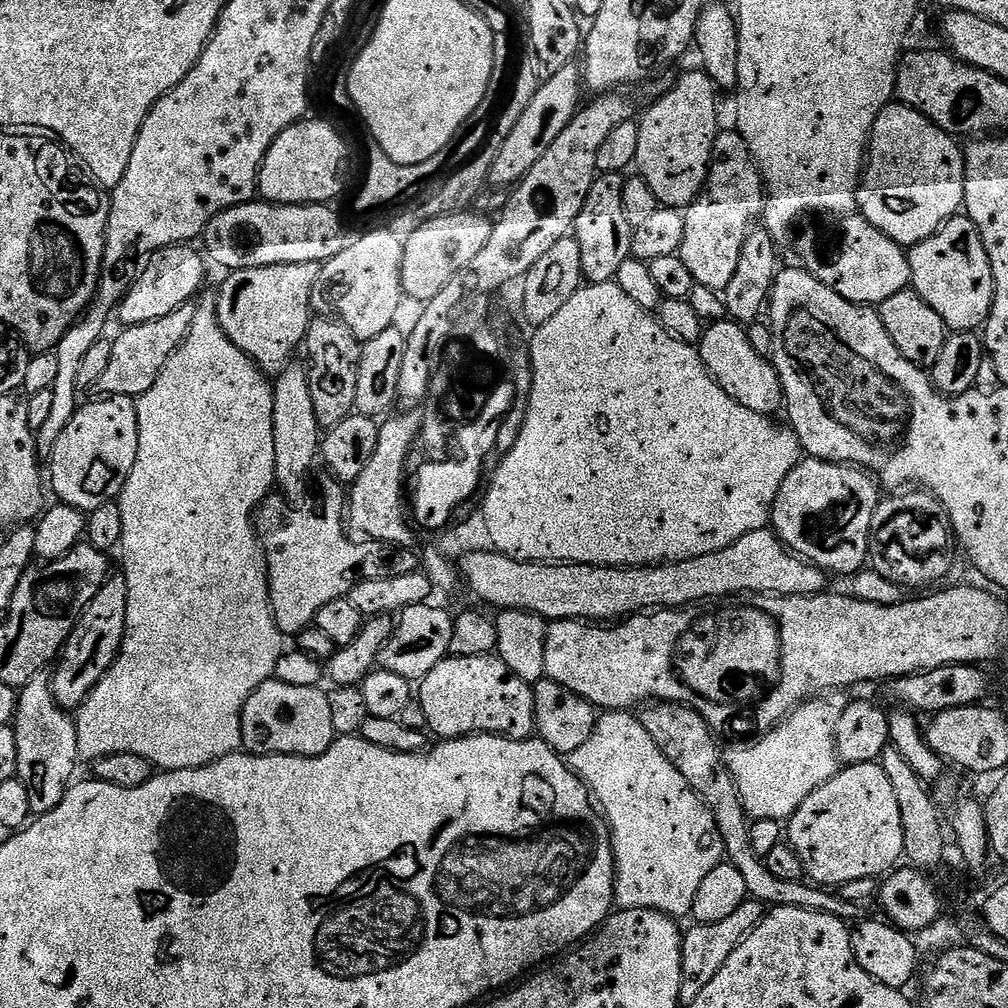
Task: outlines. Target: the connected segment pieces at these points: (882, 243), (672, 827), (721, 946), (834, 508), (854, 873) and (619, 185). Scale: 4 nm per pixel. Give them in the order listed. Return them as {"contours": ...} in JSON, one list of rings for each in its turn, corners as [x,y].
{"contours":[[[[841,215],[836,229],[832,232],[832,240],[824,244],[824,248],[816,245],[816,236],[812,232],[804,232],[800,236],[800,260],[804,271],[818,282],[830,286],[834,294],[846,298],[851,304],[879,306],[886,298],[894,298],[894,294],[905,291],[911,285],[912,271],[908,261],[908,252],[882,230],[875,228],[865,216]]],[[[608,710],[597,719],[594,734],[570,754],[570,767],[583,780],[593,801],[608,821],[612,833],[612,853],[616,859],[616,898],[621,909],[658,910],[673,918],[687,917],[694,906],[698,886],[714,866],[725,859],[724,843],[718,834],[714,814],[689,788],[686,778],[654,746],[650,734],[628,710]]],[[[751,898],[742,902],[734,914],[722,918],[722,922],[710,922],[709,924],[693,923],[692,929],[683,933],[684,941],[682,942],[682,986],[680,987],[681,1005],[690,1006],[706,986],[710,986],[714,974],[726,966],[726,958],[738,950],[740,943],[748,937],[751,932],[764,919],[766,915],[765,905],[759,900]]],[[[804,458],[794,466],[794,470],[790,470],[786,482],[782,482],[782,490],[778,490],[770,527],[789,552],[824,569],[825,573],[837,572],[848,578],[869,563],[868,535],[872,533],[872,519],[881,499],[877,481],[864,469],[850,464],[834,464],[830,460]]],[[[876,762],[870,764],[849,764],[841,767],[836,776],[830,778],[830,782],[818,786],[818,790],[814,790],[814,794],[810,794],[810,798],[806,798],[806,802],[802,802],[802,806],[798,806],[796,813],[787,821],[786,840],[798,854],[798,858],[804,867],[805,877],[816,886],[832,886],[828,884],[839,886],[846,882],[858,882],[858,878],[876,880],[885,874],[891,873],[901,863],[904,856],[904,831],[902,830],[902,810],[898,810],[898,797],[894,795],[894,786],[890,786],[890,778],[886,778],[886,770],[881,768],[879,763]]],[[[605,172],[597,175],[590,186],[590,194],[586,194],[586,202],[582,206],[582,214],[578,214],[574,235],[578,242],[578,250],[582,250],[582,270],[585,281],[589,284],[607,284],[615,281],[622,262],[632,256],[632,227],[626,222],[626,210],[622,210],[622,190],[625,177],[618,172]]]]}

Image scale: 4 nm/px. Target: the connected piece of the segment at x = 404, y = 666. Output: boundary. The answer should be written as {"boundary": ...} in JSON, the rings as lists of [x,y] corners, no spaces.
{"boundary":[[[429,602],[410,606],[399,613],[392,637],[380,651],[380,668],[390,670],[394,674],[402,674],[402,678],[410,682],[419,682],[426,678],[426,674],[430,674],[430,670],[434,670],[434,666],[438,666],[438,662],[442,662],[448,656],[454,616],[446,609],[435,608],[434,605],[435,603]]]}

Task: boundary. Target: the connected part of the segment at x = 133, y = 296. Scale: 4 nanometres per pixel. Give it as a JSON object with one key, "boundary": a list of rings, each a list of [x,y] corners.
{"boundary":[[[173,246],[151,253],[146,260],[148,265],[139,269],[140,277],[137,280],[135,277],[134,283],[128,289],[128,295],[118,305],[118,320],[120,316],[121,325],[141,324],[154,318],[166,318],[166,314],[189,303],[204,284],[206,260],[199,251],[197,252],[192,246]]]}

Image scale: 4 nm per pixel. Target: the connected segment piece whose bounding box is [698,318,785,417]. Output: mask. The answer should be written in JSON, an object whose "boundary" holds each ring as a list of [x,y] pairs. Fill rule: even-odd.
{"boundary":[[[723,318],[717,324],[709,323],[704,330],[704,337],[700,339],[698,351],[706,370],[746,410],[754,410],[754,414],[775,417],[776,411],[785,407],[784,387],[776,367],[771,359],[764,356],[752,345],[752,340],[747,336],[745,329],[731,318]]]}

